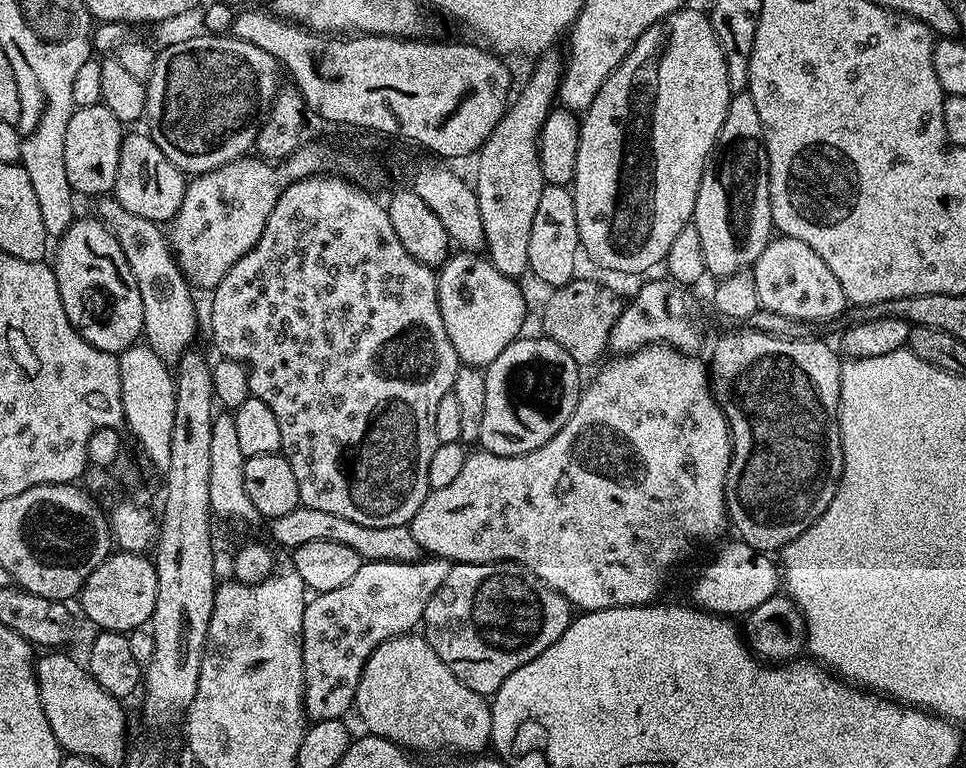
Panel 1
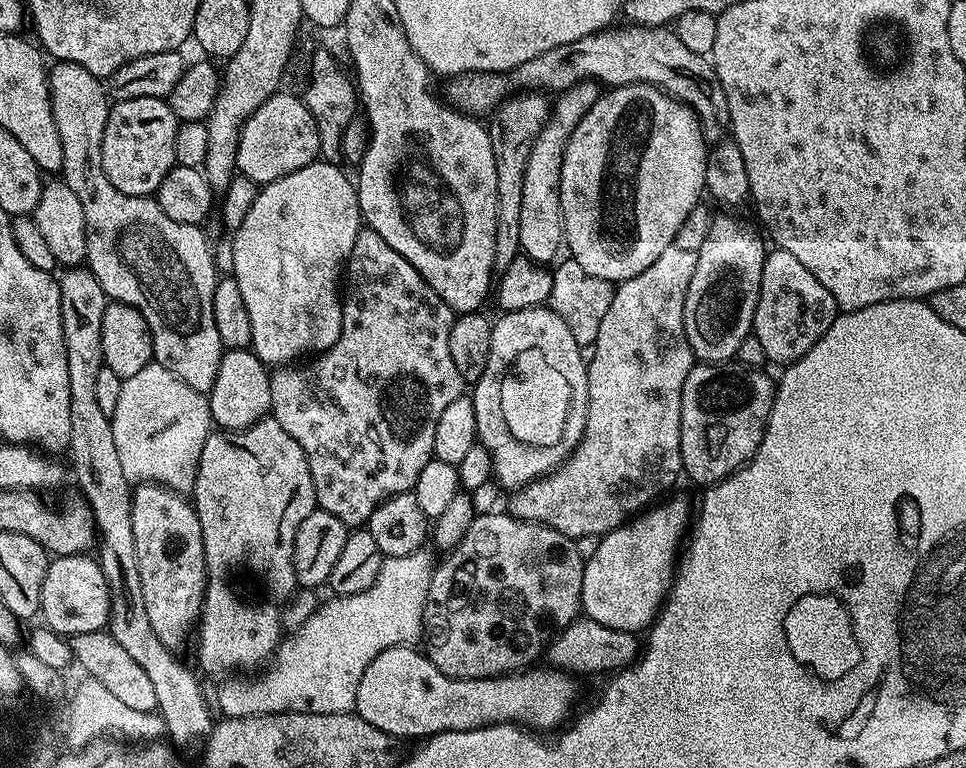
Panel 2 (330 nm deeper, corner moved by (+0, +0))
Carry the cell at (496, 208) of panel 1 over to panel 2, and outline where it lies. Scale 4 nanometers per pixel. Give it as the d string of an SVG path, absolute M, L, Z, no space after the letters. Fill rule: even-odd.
M547 306L538 308L518 308L513 312L504 312L500 317L495 317L492 325L492 337L490 338L490 358L486 358L486 370L482 370L482 378L471 389L472 405L476 415L476 435L479 443L487 446L492 453L492 464L494 476L501 485L516 484L512 486L522 486L529 480L551 471L555 465L561 463L563 456L575 447L580 440L586 426L586 406L588 405L588 365L585 353L574 342L574 334L570 334L570 329L566 327L566 322L558 318L552 309ZM508 436L512 440L517 440L521 448L508 448Z

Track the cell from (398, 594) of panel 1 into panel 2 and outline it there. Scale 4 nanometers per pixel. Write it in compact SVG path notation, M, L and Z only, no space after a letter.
M674 243L662 250L662 254L658 254L656 261L650 262L642 274L615 285L614 302L610 302L610 310L606 310L606 318L602 318L598 338L587 361L588 405L584 432L561 463L547 474L529 480L519 490L513 491L516 493L507 511L517 520L545 524L573 538L601 537L647 509L664 494L659 492L666 491L675 482L676 475L681 475L682 386L694 363L692 347L684 329L684 299L690 278L694 278L695 265L696 253L678 250Z

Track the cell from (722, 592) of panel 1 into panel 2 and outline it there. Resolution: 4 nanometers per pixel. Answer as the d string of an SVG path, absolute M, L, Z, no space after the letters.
M661 499L655 506L641 511L639 514L633 516L631 520L618 525L613 532L604 533L598 542L598 550L594 550L594 554L585 559L584 573L582 574L582 598L580 599L580 602L582 605L583 615L587 617L587 619L598 622L607 628L613 628L614 630L622 630L623 632L635 632L640 634L643 633L645 629L647 629L649 625L653 623L653 621L655 621L660 609L664 607L668 595L673 588L674 570L672 574L672 563L675 562L676 551L678 551L680 548L680 535L683 534L684 527L686 527L688 524L688 508L680 500L663 500L664 499Z

